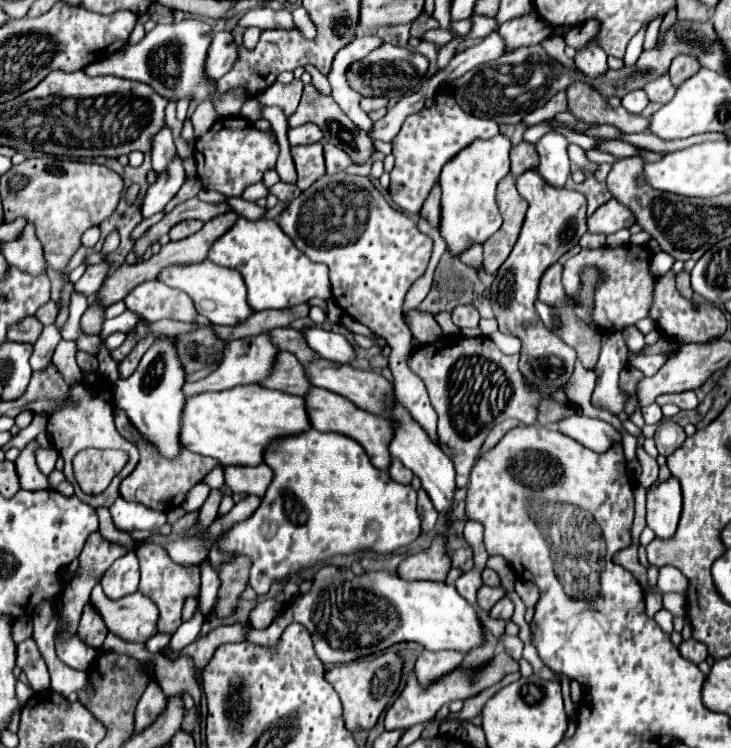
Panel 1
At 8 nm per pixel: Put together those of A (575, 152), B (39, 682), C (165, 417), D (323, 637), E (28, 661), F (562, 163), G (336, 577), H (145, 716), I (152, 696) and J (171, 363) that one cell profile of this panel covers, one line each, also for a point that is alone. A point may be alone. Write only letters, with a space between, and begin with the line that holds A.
A
B E
C J
D G
F
H I

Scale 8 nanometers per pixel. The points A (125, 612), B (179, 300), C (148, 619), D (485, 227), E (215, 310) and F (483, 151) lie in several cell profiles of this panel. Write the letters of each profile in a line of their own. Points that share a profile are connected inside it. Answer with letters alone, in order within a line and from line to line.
A C
B
D F
E

